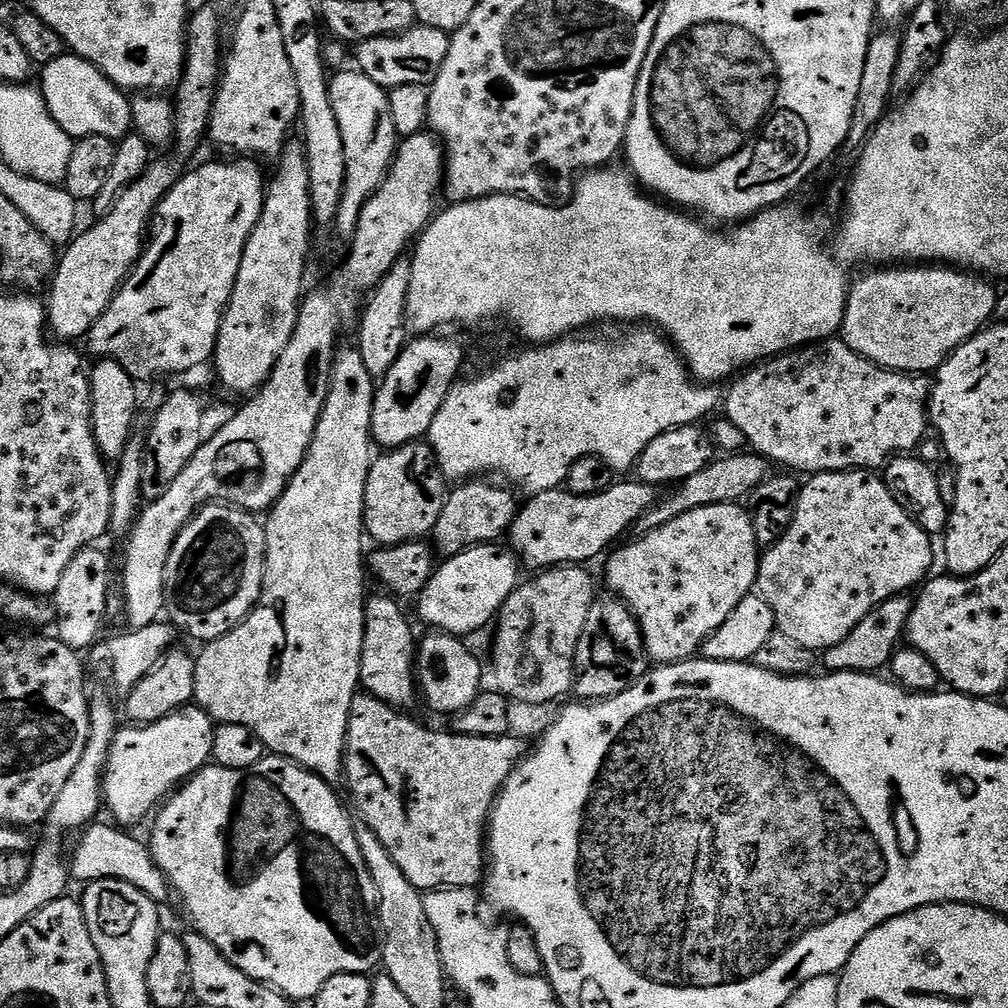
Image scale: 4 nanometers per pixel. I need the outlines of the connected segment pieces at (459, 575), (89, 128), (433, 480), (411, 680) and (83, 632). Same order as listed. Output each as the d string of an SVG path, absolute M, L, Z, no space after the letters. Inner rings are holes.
M499 543L479 544L473 548L468 548L464 552L460 552L457 556L447 557L443 561L444 564L435 569L430 578L430 582L426 582L426 586L418 599L415 601L416 612L420 615L420 620L424 624L429 624L429 629L438 632L447 632L449 636L458 636L468 638L471 632L480 632L484 627L491 625L496 617L500 614L500 607L506 602L506 598L510 598L510 594L514 591L517 584L521 583L522 565L516 558L515 552L507 547L499 548Z
M65 52L43 67L40 89L59 128L74 140L100 136L120 141L133 129L131 99L96 66L80 56Z
M415 440L401 448L387 449L380 455L373 459L372 469L366 478L364 531L367 539L387 546L431 537L438 514L442 514L446 495L446 481L440 475L431 444Z
M388 594L380 596L369 595L364 605L364 641L362 642L362 658L360 659L360 688L367 695L391 704L393 708L408 710L415 700L418 700L418 685L416 682L416 650L418 636L412 633L404 612L400 609L401 601Z
M100 546L83 548L74 556L74 562L66 566L66 571L58 582L58 590L50 597L54 609L54 632L66 646L77 650L88 650L101 639L100 631L104 628L104 619L109 619L110 616L108 591L112 588L112 580L114 584L112 560L100 549Z

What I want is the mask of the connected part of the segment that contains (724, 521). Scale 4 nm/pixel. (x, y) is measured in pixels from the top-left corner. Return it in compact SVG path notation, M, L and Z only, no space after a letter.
M739 503L702 506L636 539L640 540L629 539L624 542L629 544L621 543L607 557L604 576L612 591L609 593L623 600L636 616L649 661L662 665L693 659L703 649L704 640L710 638L726 618L730 618L734 606L738 606L742 598L753 595L756 588L762 548L754 538L752 517Z

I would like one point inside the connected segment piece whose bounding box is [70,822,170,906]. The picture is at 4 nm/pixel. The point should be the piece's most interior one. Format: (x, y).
(104, 852)

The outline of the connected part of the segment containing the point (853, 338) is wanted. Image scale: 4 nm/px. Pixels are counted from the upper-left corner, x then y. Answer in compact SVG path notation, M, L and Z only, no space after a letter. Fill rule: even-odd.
M884 266L868 271L872 272L865 276L857 275L851 281L842 339L850 350L878 368L905 374L935 373L951 352L965 344L971 336L984 331L993 319L998 292L988 285L991 283L983 275L951 266Z

